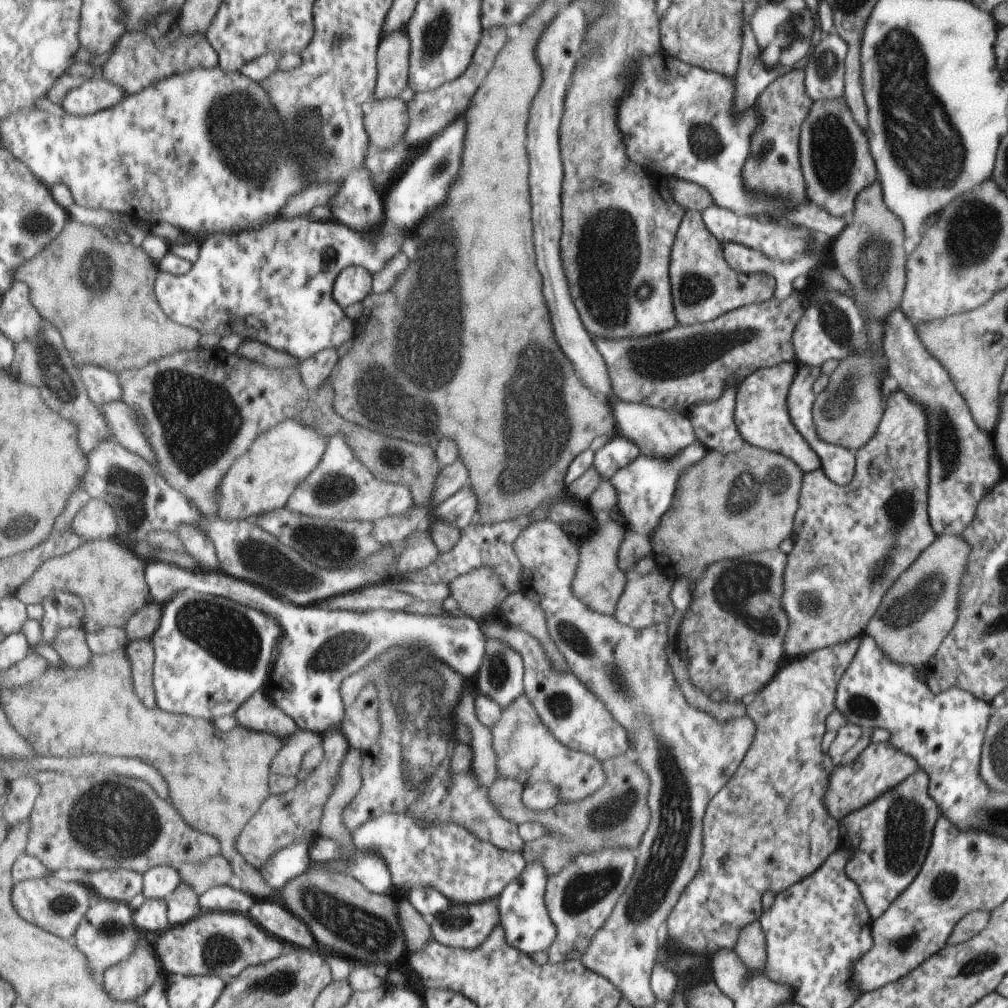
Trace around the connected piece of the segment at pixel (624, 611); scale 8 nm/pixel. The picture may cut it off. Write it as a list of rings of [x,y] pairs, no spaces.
[[[658,573],[627,576],[613,616],[635,629],[661,625],[675,612],[670,599],[672,585],[670,578]]]

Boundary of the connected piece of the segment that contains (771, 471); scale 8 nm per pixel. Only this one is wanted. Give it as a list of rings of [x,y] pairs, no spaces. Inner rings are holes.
[[[752,446],[742,448],[738,452],[728,452],[728,454],[718,452],[718,450],[707,450],[704,458],[698,464],[690,466],[678,478],[678,486],[676,486],[672,506],[660,518],[658,530],[655,534],[650,534],[650,538],[655,540],[657,549],[660,549],[660,546],[666,546],[666,544],[672,544],[670,548],[674,548],[674,554],[670,554],[670,556],[667,554],[666,556],[666,560],[670,564],[668,568],[672,568],[672,572],[676,576],[688,576],[690,591],[692,592],[706,566],[710,566],[718,560],[736,560],[738,556],[754,554],[750,550],[750,536],[752,534],[754,534],[754,550],[756,552],[766,552],[766,548],[782,548],[782,544],[786,544],[786,540],[794,538],[794,522],[796,522],[797,512],[801,508],[803,486],[804,470],[794,460],[790,460],[790,458],[778,454],[778,452]],[[744,480],[750,486],[749,488],[742,486]],[[738,492],[742,492],[742,498],[748,498],[748,502],[746,500],[734,500],[734,496],[738,496]]]

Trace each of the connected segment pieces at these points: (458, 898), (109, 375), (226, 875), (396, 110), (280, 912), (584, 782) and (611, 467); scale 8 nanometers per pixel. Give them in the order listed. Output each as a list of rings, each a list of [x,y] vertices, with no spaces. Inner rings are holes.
[[[385,814],[382,816],[377,816],[372,820],[367,820],[356,832],[354,832],[354,840],[358,847],[358,850],[362,850],[362,852],[376,852],[378,856],[382,857],[382,860],[386,862],[386,866],[388,866],[388,870],[390,871],[393,885],[400,890],[404,890],[406,892],[410,892],[412,888],[418,888],[418,886],[432,886],[432,888],[436,888],[440,894],[444,894],[446,898],[455,903],[479,903],[484,901],[492,901],[496,900],[498,896],[502,894],[502,891],[505,890],[506,887],[509,886],[512,880],[516,880],[518,876],[522,876],[522,872],[525,871],[525,857],[523,852],[510,852],[510,850],[502,850],[497,847],[497,845],[490,844],[490,842],[486,842],[484,839],[480,840],[477,836],[474,836],[473,832],[470,830],[466,830],[466,828],[457,825],[455,822],[445,822],[440,824],[432,824],[431,821],[427,821],[430,823],[430,826],[426,826],[424,822],[416,822],[414,818],[410,818],[410,816],[406,816],[406,814]]]
[[[98,364],[84,366],[84,368],[79,368],[79,371],[91,399],[97,405],[124,401],[124,390],[122,390],[122,382],[118,378],[119,373],[115,373],[113,370],[104,370]]]
[[[224,854],[210,858],[206,862],[187,862],[180,870],[183,880],[192,884],[201,895],[217,886],[230,884],[235,874],[233,864]]]
[[[399,97],[372,98],[370,103],[372,108],[364,116],[370,142],[382,151],[402,143],[410,124],[406,103]]]
[[[261,899],[252,907],[251,915],[274,936],[300,948],[320,950],[318,939],[305,920],[294,916],[288,908],[270,899]]]
[[[525,691],[510,706],[501,710],[500,719],[491,726],[490,734],[499,770],[497,777],[513,778],[523,787],[535,782],[550,782],[558,788],[559,804],[582,802],[607,783],[604,762],[586,752],[564,746],[541,720]]]
[[[620,435],[612,438],[597,450],[593,465],[603,480],[609,481],[620,468],[624,468],[632,460],[636,460],[640,453],[640,449],[634,441]]]

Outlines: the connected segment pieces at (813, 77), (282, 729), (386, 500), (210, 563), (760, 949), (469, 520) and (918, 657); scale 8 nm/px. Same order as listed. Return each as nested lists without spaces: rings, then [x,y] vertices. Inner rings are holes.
[[[823,34],[804,70],[806,92],[813,101],[845,96],[845,59],[849,46],[836,34]]]
[[[266,686],[256,692],[241,710],[238,710],[237,717],[240,724],[246,728],[278,734],[286,740],[301,729],[291,716],[276,706]]]
[[[338,434],[331,438],[330,448],[322,464],[312,472],[310,478],[298,487],[286,506],[296,514],[314,518],[346,518],[346,520],[379,521],[386,516],[405,513],[413,505],[413,495],[409,488],[378,479],[370,469],[358,460],[354,448],[348,444],[346,436]]]
[[[194,524],[182,528],[180,537],[186,551],[190,552],[198,562],[200,569],[206,571],[220,571],[220,555],[214,540],[202,532],[202,528],[194,528]]]
[[[758,921],[750,923],[738,935],[734,946],[738,958],[746,964],[750,974],[765,974],[766,970],[766,934]]]
[[[467,486],[433,509],[436,520],[454,524],[460,530],[478,521],[478,498]]]
[[[940,535],[920,556],[917,562],[904,572],[886,592],[878,607],[877,614],[870,620],[865,628],[865,635],[870,635],[877,641],[878,648],[896,664],[909,664],[918,672],[926,670],[927,662],[936,654],[942,641],[950,634],[958,618],[958,592],[960,580],[966,575],[968,569],[968,556],[972,546],[966,539],[958,536]]]

